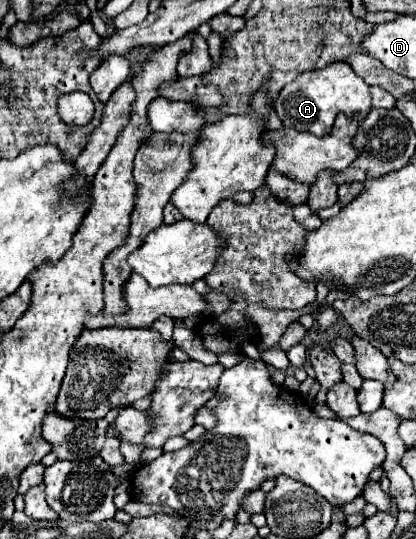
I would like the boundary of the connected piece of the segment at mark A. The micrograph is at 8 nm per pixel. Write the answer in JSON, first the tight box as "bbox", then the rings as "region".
{"bbox":[274,62,372,136],"region":[[[334,62],[318,70],[302,72],[294,82],[286,84],[274,102],[274,110],[284,126],[294,128],[298,132],[312,132],[314,136],[324,136],[330,132],[336,116],[342,112],[352,120],[364,120],[372,110],[370,86],[356,76],[356,72],[344,64]]]}

